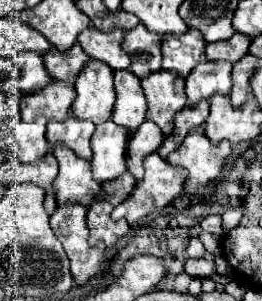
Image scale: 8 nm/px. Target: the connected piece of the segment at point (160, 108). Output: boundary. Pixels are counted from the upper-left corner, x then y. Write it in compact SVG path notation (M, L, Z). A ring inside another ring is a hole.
M158 71L142 81L144 95L148 101L148 119L156 121L162 133L168 137L172 133L174 115L188 105L184 93L184 77L172 71Z

